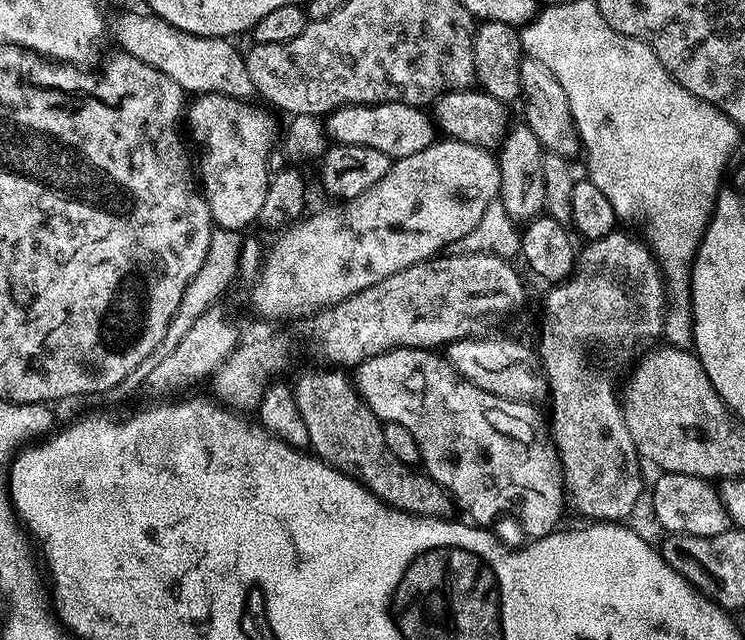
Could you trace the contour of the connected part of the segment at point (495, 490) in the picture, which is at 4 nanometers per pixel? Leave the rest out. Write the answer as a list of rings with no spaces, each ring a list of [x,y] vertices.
[[[395,348],[391,352],[383,352],[377,356],[370,356],[362,363],[356,365],[354,369],[354,388],[361,400],[368,405],[369,410],[374,413],[377,420],[381,422],[392,421],[400,423],[414,436],[414,442],[420,440],[417,444],[420,451],[420,459],[422,461],[422,468],[427,475],[432,479],[437,480],[447,492],[450,493],[453,501],[457,505],[460,504],[473,516],[471,519],[477,525],[488,526],[491,525],[491,520],[501,512],[504,516],[513,516],[518,523],[524,527],[524,532],[528,538],[539,538],[547,536],[549,532],[557,527],[556,524],[560,520],[560,515],[564,512],[564,504],[566,508],[566,489],[562,479],[562,469],[560,467],[560,453],[556,449],[556,441],[550,431],[550,424],[547,419],[540,417],[541,410],[539,407],[532,404],[523,404],[518,401],[508,401],[506,398],[496,397],[486,390],[479,389],[478,386],[472,384],[461,376],[448,362],[447,359],[436,357],[437,353],[432,350],[425,350],[422,348]]]

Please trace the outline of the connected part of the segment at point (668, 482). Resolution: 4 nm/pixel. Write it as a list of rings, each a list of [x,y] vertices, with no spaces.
[[[660,472],[656,485],[650,488],[653,512],[661,523],[663,531],[668,534],[686,536],[717,536],[729,531],[728,510],[724,505],[723,495],[712,489],[713,485],[701,476],[678,474],[677,472]]]

